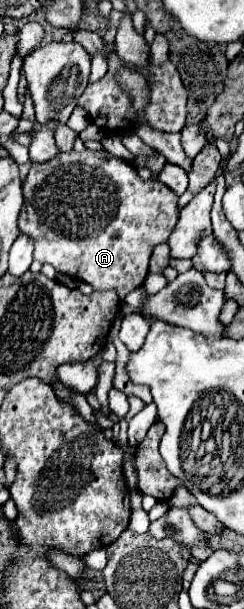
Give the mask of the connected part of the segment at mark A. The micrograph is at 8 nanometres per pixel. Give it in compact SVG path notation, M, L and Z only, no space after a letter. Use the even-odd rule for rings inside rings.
M69 150L59 152L49 162L31 164L23 190L25 204L19 214L19 230L21 234L33 238L33 258L41 264L51 264L61 274L91 284L93 290L115 290L121 300L143 284L153 248L167 242L179 216L179 198L163 182L141 180L133 164L105 150Z

